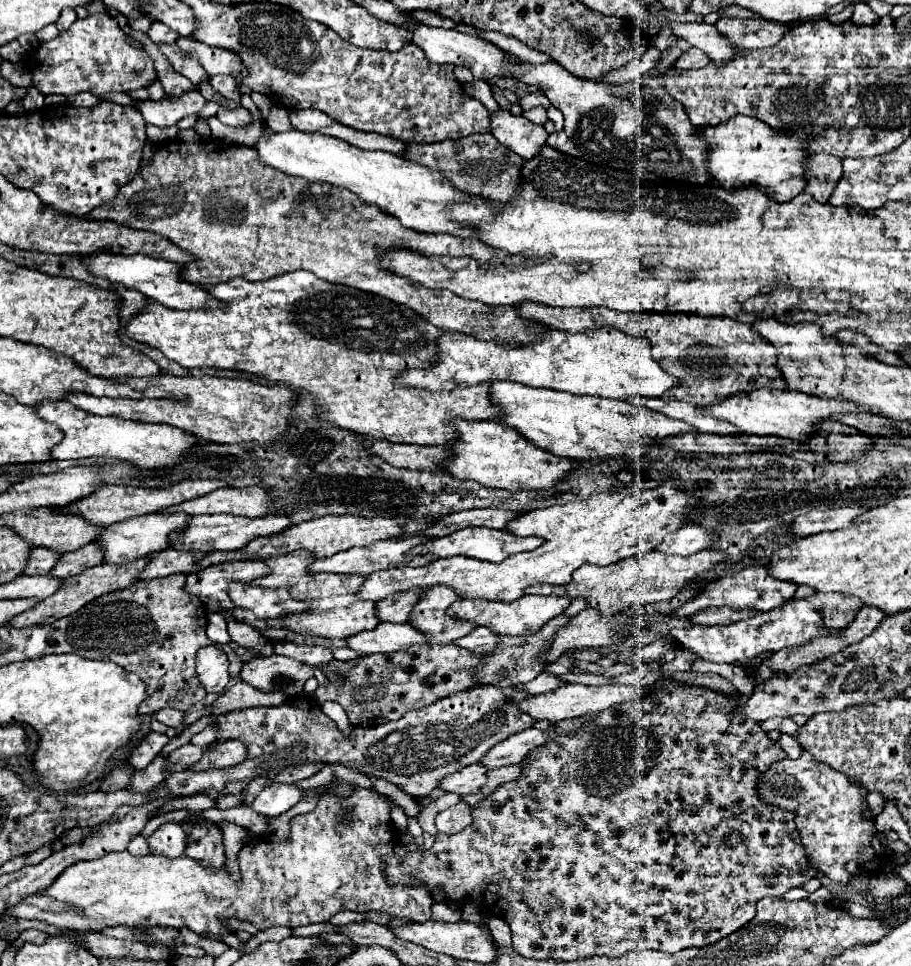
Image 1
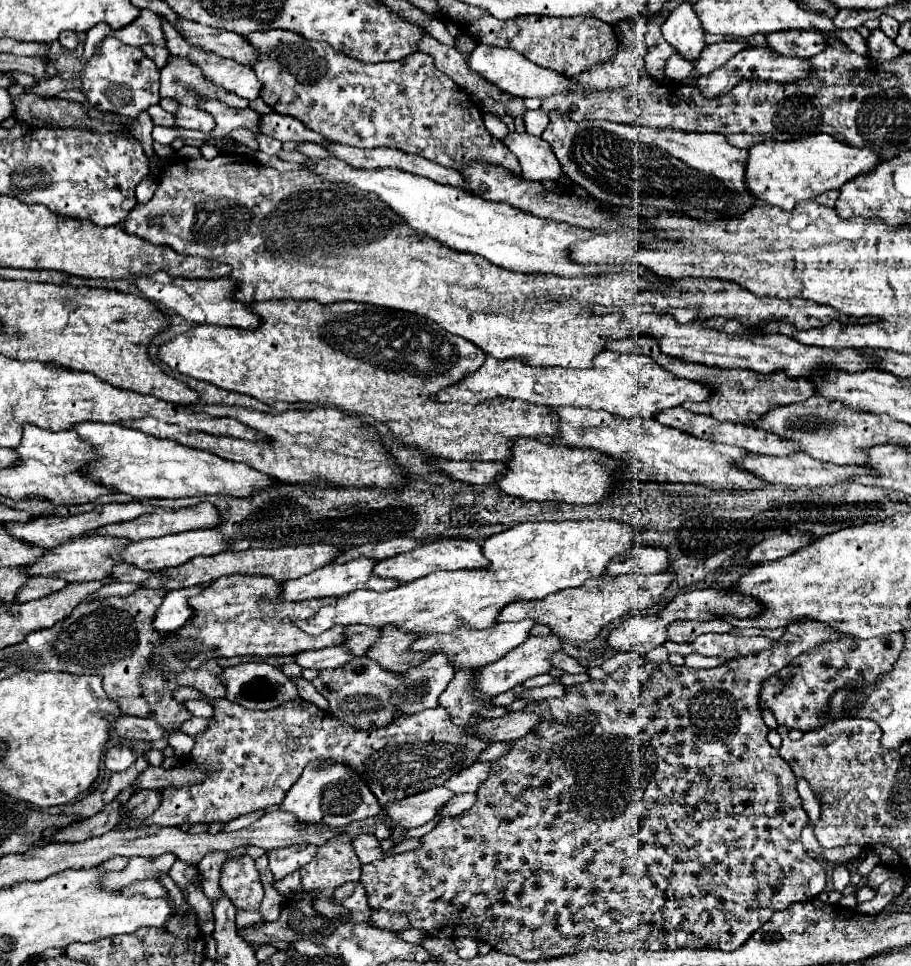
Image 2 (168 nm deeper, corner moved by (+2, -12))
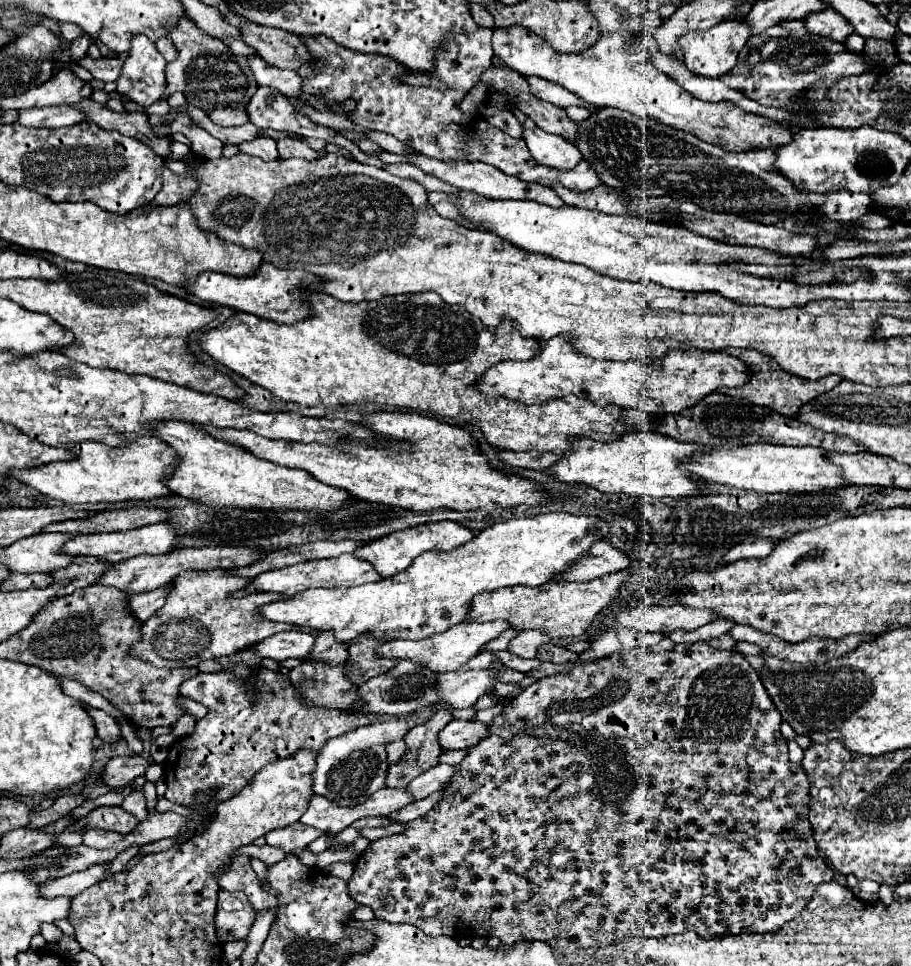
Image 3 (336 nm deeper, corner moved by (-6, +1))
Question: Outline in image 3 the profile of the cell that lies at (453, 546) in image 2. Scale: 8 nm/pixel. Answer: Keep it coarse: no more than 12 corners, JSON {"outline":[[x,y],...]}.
{"outline":[[430,522],[358,548],[384,578],[422,552],[456,550],[474,534],[454,522]]}

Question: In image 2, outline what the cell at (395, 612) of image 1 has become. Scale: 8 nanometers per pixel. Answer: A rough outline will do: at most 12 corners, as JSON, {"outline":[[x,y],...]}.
{"outline":[[352,625],[344,631],[354,655],[372,647],[380,639],[380,629],[366,625]]}

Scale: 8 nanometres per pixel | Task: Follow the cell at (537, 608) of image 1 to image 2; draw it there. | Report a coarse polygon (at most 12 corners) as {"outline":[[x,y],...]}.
{"outline":[[532,619],[484,631],[418,637],[410,651],[444,653],[456,671],[500,659],[528,639]]}

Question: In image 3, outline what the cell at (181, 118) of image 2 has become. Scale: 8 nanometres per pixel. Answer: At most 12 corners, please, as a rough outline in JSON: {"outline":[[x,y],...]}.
{"outline":[[214,108],[208,116],[218,126],[248,122],[244,108]]}

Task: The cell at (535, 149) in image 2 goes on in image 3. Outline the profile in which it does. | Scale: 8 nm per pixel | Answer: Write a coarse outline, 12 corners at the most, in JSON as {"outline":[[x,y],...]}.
{"outline":[[538,126],[524,130],[538,164],[570,170],[582,154]]}

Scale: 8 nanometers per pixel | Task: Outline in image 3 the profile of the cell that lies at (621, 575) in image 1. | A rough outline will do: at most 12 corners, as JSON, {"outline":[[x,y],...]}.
{"outline":[[632,576],[478,594],[466,622],[582,636]]}

